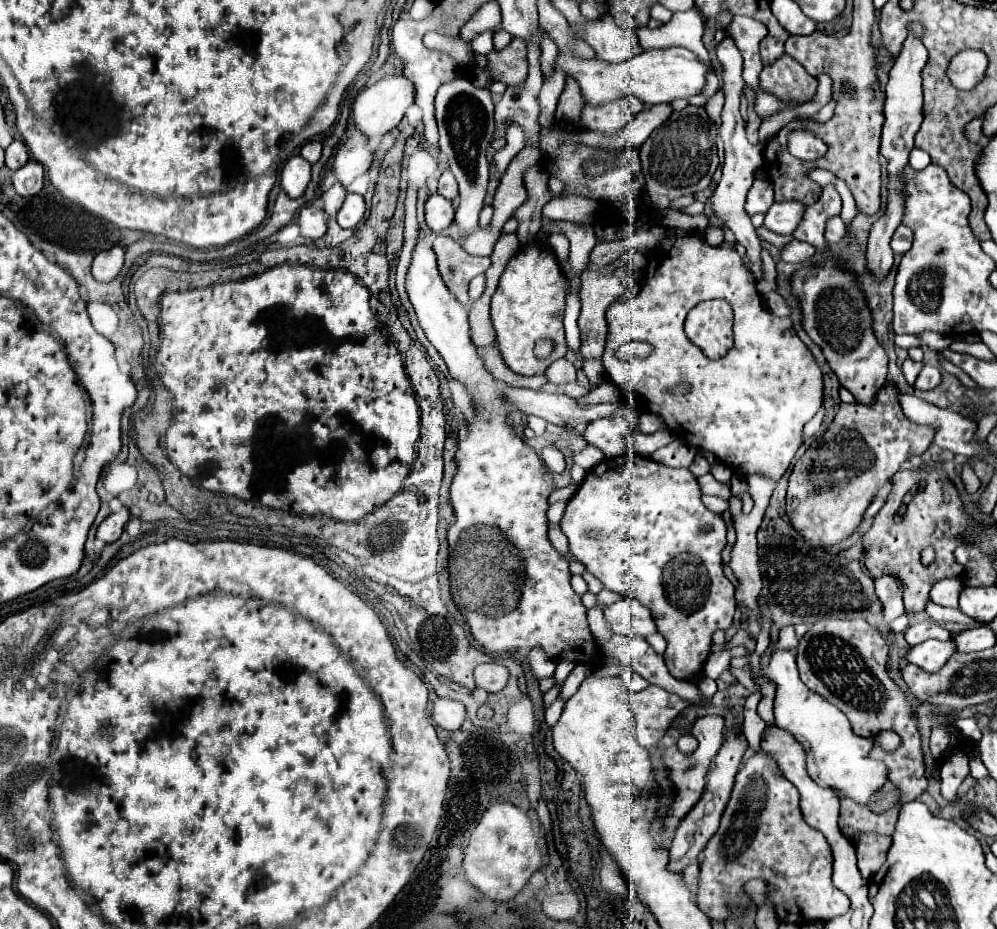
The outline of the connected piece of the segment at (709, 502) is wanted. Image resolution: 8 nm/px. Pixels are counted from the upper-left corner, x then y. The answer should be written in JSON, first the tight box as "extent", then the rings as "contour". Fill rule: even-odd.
{"extent":[702,495,728,513],"contour":[[[702,495],[702,501],[704,501],[704,505],[706,505],[710,511],[714,511],[714,513],[724,513],[724,511],[728,509],[728,501],[724,501],[724,499],[720,499],[720,497]]]}

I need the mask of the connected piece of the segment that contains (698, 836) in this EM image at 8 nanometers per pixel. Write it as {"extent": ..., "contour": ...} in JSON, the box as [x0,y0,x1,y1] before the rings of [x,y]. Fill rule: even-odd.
{"extent":[668,733,746,873],"contour":[[[728,733],[728,739],[726,743],[720,747],[714,763],[714,771],[708,775],[706,779],[706,793],[702,795],[702,799],[696,803],[696,807],[682,819],[682,823],[678,825],[676,829],[676,835],[668,847],[668,855],[670,855],[670,861],[668,861],[668,869],[670,871],[676,871],[676,873],[684,873],[684,869],[690,865],[690,863],[698,863],[698,857],[700,853],[704,851],[708,839],[712,839],[712,835],[718,831],[718,825],[720,825],[720,815],[724,813],[724,807],[728,805],[728,799],[730,799],[730,791],[734,787],[734,775],[738,773],[740,769],[740,761],[742,761],[742,755],[746,751],[746,739],[744,735],[734,735],[734,733]]]}

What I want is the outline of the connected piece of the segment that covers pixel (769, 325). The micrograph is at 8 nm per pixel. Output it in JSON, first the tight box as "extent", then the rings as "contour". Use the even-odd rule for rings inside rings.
{"extent":[602,231,822,481],"contour":[[[668,231],[666,239],[650,253],[650,261],[648,261],[646,275],[648,275],[648,277],[646,277],[644,285],[640,287],[640,291],[638,291],[632,299],[628,299],[628,301],[624,301],[624,303],[622,303],[622,301],[614,301],[614,303],[608,307],[608,311],[606,311],[608,341],[606,341],[606,351],[604,351],[604,355],[602,355],[602,363],[604,363],[604,367],[606,367],[606,371],[608,371],[610,379],[612,379],[612,383],[618,385],[618,387],[624,387],[624,389],[630,389],[630,391],[640,393],[642,399],[646,401],[648,411],[656,413],[656,415],[666,423],[666,427],[674,433],[674,437],[684,439],[684,443],[688,443],[688,445],[692,445],[692,447],[696,447],[696,449],[714,453],[716,459],[720,459],[720,463],[728,465],[728,467],[732,467],[732,469],[740,467],[746,477],[750,477],[750,475],[754,475],[754,473],[762,473],[762,475],[766,475],[766,477],[778,481],[778,479],[784,475],[784,471],[788,469],[788,465],[790,465],[794,453],[796,453],[798,447],[802,445],[802,427],[804,427],[804,425],[818,413],[818,409],[822,407],[822,371],[820,371],[820,367],[816,365],[816,361],[814,361],[812,353],[808,351],[808,347],[798,339],[796,331],[792,329],[792,321],[790,321],[788,317],[778,317],[778,315],[770,313],[770,311],[764,307],[762,297],[760,297],[760,293],[756,291],[756,281],[752,279],[752,273],[744,267],[740,255],[738,255],[736,251],[732,251],[732,249],[720,249],[720,247],[710,247],[710,245],[706,245],[706,241],[702,239],[700,233]],[[710,299],[726,299],[726,301],[732,305],[732,309],[734,309],[734,347],[732,347],[732,351],[728,353],[728,357],[722,357],[722,359],[718,359],[718,361],[706,359],[704,353],[702,353],[696,345],[692,345],[692,343],[686,339],[686,335],[684,335],[684,319],[686,319],[688,311],[690,311],[694,305],[698,305],[700,301],[710,301]],[[628,341],[646,341],[646,343],[652,345],[652,353],[650,353],[648,357],[644,357],[644,359],[632,359],[632,361],[622,361],[622,359],[618,359],[618,357],[616,357],[618,347],[622,347],[622,345],[628,343]],[[680,381],[686,381],[686,383],[692,385],[692,391],[688,393],[688,397],[686,397],[686,399],[662,399],[662,391],[666,391],[672,383],[680,383]]]}

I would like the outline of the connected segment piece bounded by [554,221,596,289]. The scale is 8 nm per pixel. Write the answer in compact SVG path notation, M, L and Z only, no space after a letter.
M554 221L556 227L564 231L570 243L569 262L576 275L572 279L572 289L580 287L580 275L589 261L592 247L596 245L596 235L590 225L578 225L570 221Z

